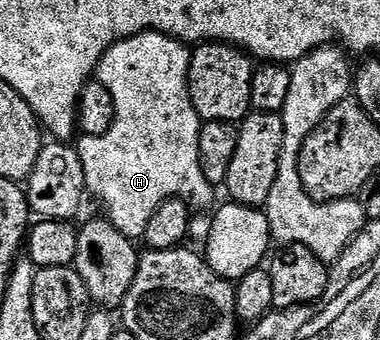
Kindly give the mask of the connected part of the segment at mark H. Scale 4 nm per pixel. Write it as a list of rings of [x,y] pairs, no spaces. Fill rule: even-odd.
[[[140,32],[138,36],[132,36],[126,40],[121,40],[118,44],[112,44],[103,54],[103,58],[97,63],[97,71],[95,78],[103,86],[107,86],[107,90],[111,90],[111,102],[115,102],[115,118],[111,122],[111,130],[107,130],[107,134],[99,134],[98,136],[82,135],[76,141],[75,147],[79,158],[83,162],[83,174],[85,175],[85,186],[90,197],[98,196],[105,203],[104,212],[108,220],[115,226],[115,230],[119,230],[119,234],[123,234],[128,240],[137,242],[144,237],[147,230],[147,222],[151,222],[151,214],[155,214],[155,210],[159,210],[159,206],[163,206],[163,202],[168,200],[181,200],[188,204],[190,209],[205,210],[205,207],[213,200],[213,192],[215,185],[207,182],[207,177],[203,174],[203,166],[199,166],[199,130],[202,126],[201,115],[195,110],[195,106],[189,97],[189,57],[190,49],[184,43],[170,36],[164,36],[162,32]]]

